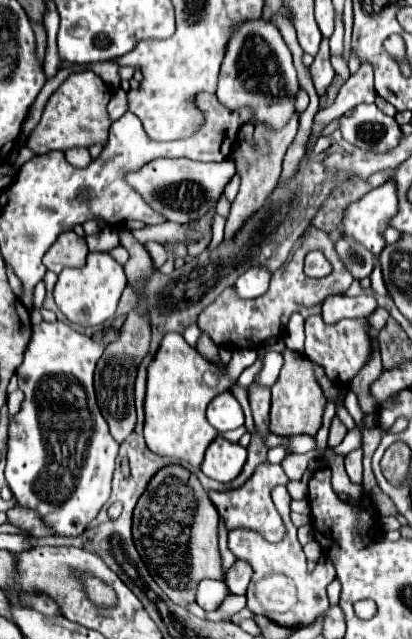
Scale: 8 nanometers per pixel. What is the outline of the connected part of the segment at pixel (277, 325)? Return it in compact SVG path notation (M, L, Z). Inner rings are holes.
M309 227L309 233L305 235L303 245L293 253L293 261L273 273L269 289L265 295L261 295L257 299L239 299L235 295L233 287L229 287L207 309L203 309L203 313L197 319L197 325L219 347L254 350L255 347L261 347L261 343L265 343L269 337L283 335L289 317L295 311L299 311L299 305L311 307L329 295L345 293L349 289L351 281L353 281L353 277L351 277L351 273L347 273L347 269L343 269L343 261L339 261L339 255L335 253L335 245L333 245L329 233L319 231L315 227ZM311 249L321 249L325 253L325 257L333 265L331 275L327 275L323 279L311 279L303 273L303 259Z

